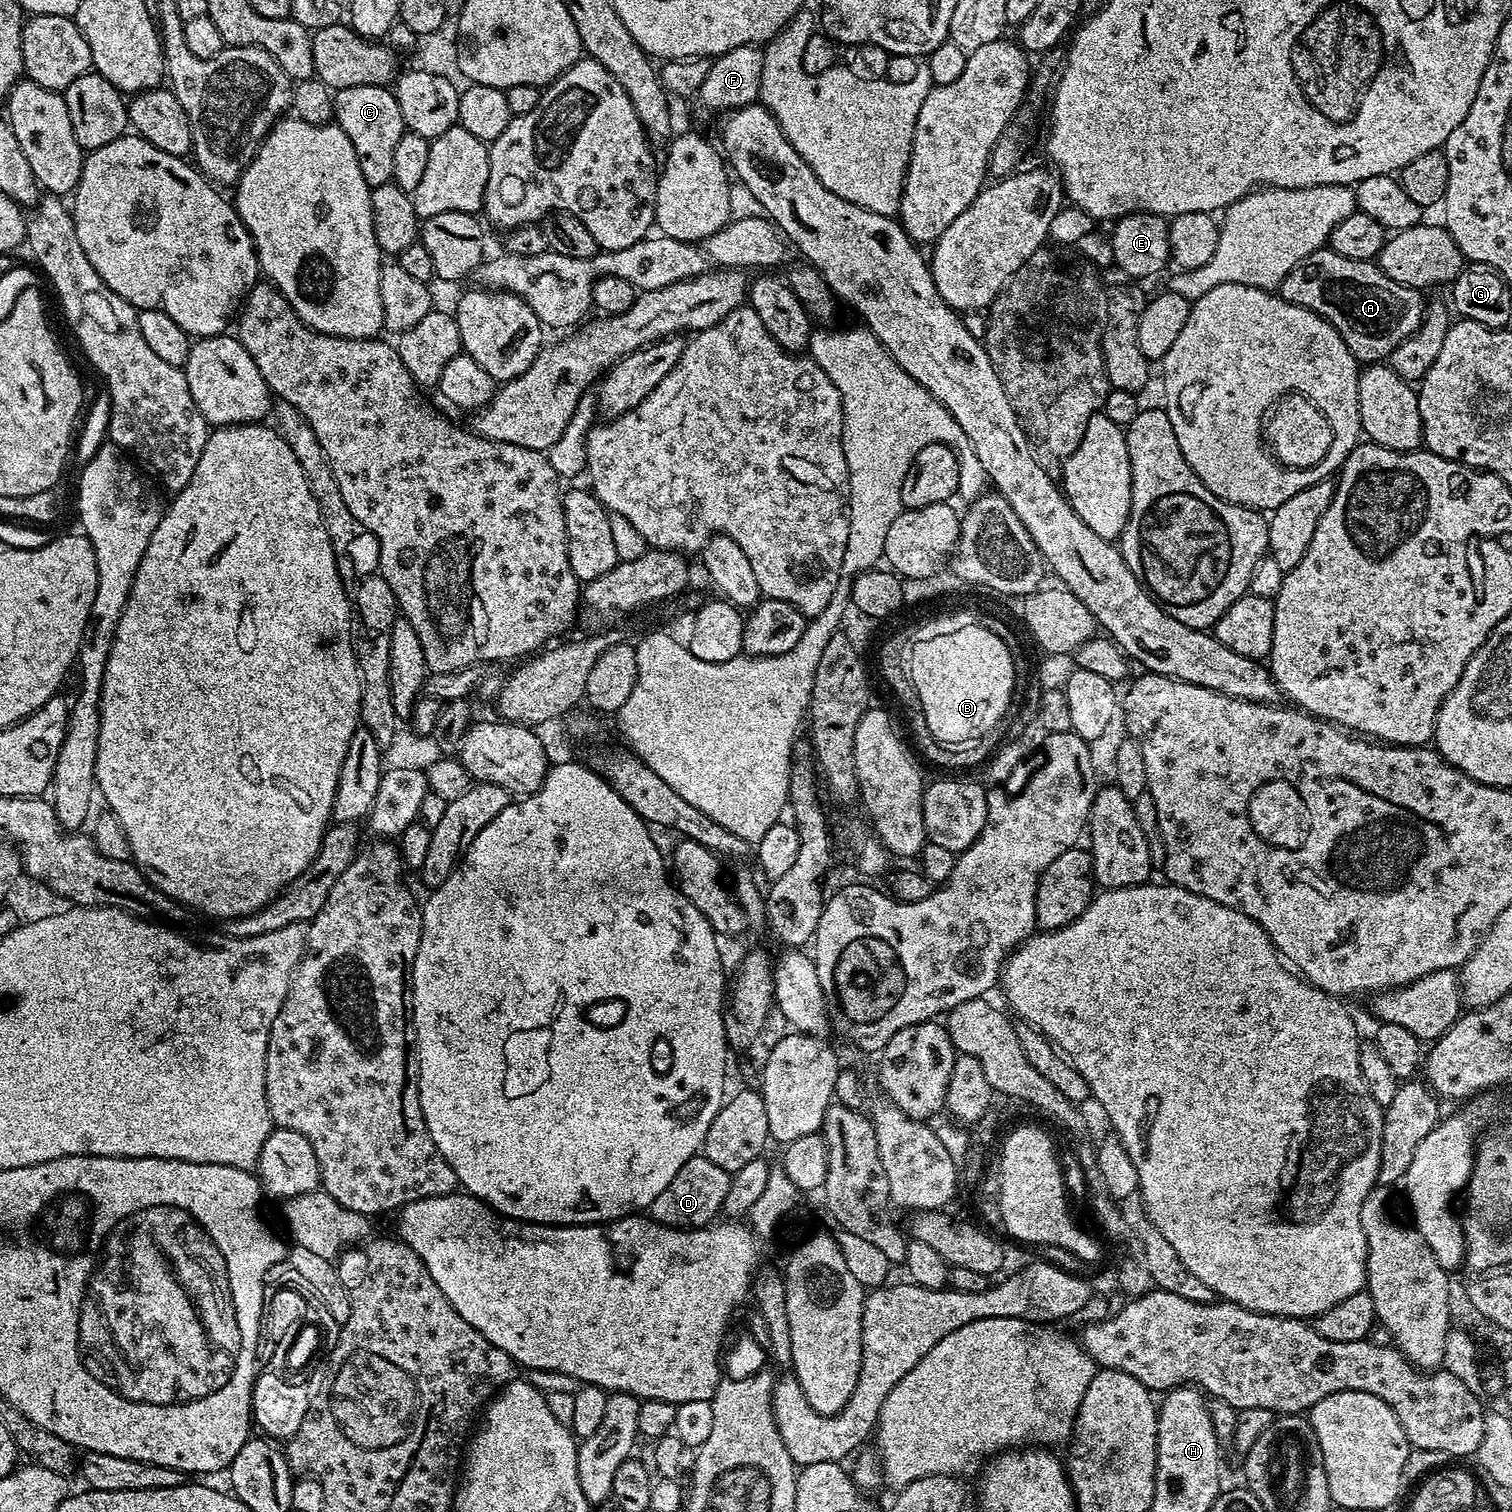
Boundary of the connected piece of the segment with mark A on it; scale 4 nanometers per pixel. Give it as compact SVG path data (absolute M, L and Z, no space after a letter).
M1327 246L1302 258L1302 262L1298 262L1298 266L1294 266L1294 270L1290 270L1286 278L1282 278L1278 294L1286 302L1301 304L1306 310L1326 318L1326 322L1330 322L1334 330L1342 334L1342 342L1350 346L1350 354L1354 354L1356 361L1364 366L1387 361L1390 353L1418 330L1426 307L1425 293L1421 289L1407 288L1394 282L1394 278L1386 276L1379 263L1358 258L1342 258L1342 254Z

